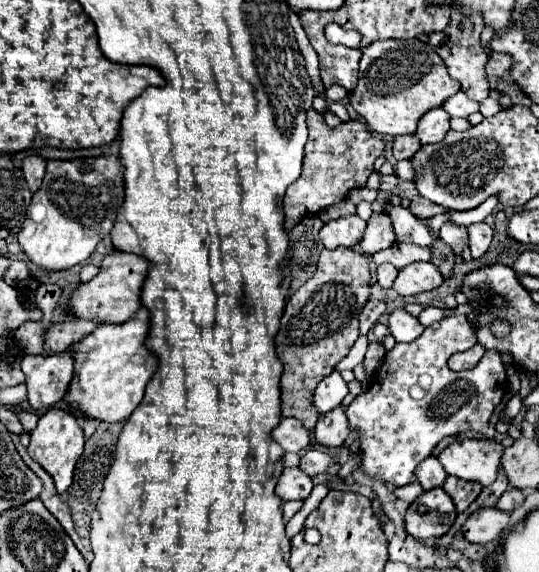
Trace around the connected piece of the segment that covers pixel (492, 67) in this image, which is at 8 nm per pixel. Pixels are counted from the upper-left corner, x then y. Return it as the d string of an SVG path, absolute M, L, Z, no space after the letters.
M490 54L490 60L486 64L488 76L502 76L510 70L510 56L508 54Z

